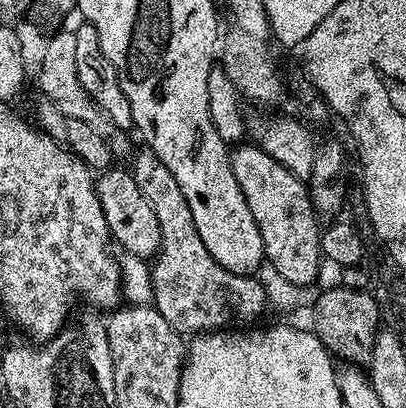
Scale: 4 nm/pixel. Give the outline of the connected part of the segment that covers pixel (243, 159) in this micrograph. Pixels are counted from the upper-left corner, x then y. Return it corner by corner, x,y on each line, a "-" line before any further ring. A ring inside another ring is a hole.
255,144
235,145
230,150
230,163
232,176
236,176
244,200
248,200
252,220
256,220
256,228
260,228
265,261
294,284
313,285
324,259
318,226
320,218
310,199
307,183

